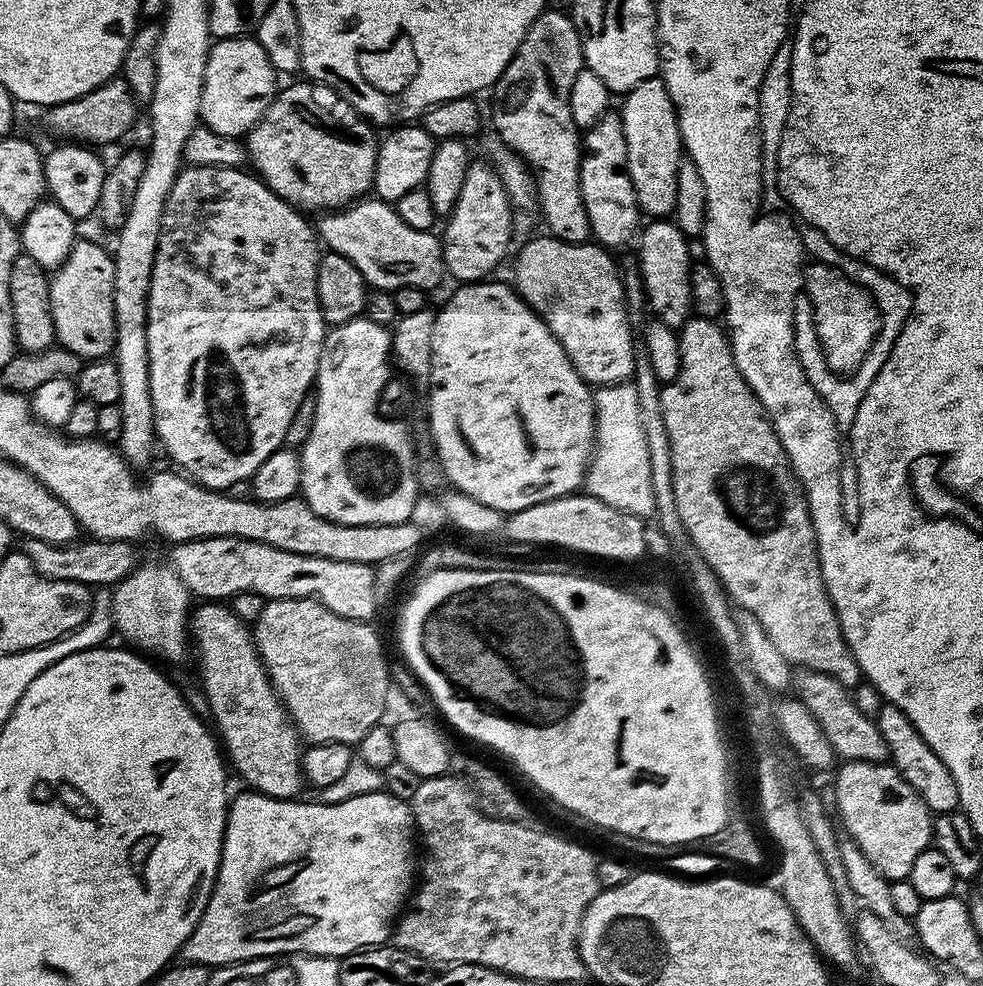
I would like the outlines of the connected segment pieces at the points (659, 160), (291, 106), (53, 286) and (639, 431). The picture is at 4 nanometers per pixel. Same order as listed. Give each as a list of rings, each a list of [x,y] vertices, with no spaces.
[[[660,78],[638,82],[638,86],[631,88],[623,100],[622,119],[628,151],[628,173],[634,182],[636,202],[645,217],[671,217],[676,210],[678,166],[682,159],[676,108]]]
[[[301,81],[277,93],[263,119],[246,134],[245,151],[267,187],[294,208],[304,212],[339,210],[363,199],[373,189],[380,140],[375,127],[354,110],[347,99],[324,85]]]
[[[80,238],[70,250],[66,262],[55,269],[48,286],[59,347],[67,348],[88,362],[98,361],[113,351],[116,339],[112,297],[114,274],[113,253],[92,240]]]
[[[625,382],[604,386],[595,393],[596,439],[594,455],[584,477],[587,495],[631,516],[647,518],[656,510],[652,489],[650,454],[640,421],[640,407],[635,383]]]

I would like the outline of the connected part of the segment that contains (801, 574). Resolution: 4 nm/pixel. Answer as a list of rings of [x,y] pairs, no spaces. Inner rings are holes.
[[[696,316],[695,318],[689,318],[687,322],[684,323],[684,327],[679,329],[678,335],[680,339],[680,352],[681,352],[681,362],[680,369],[678,370],[677,377],[673,381],[665,383],[660,389],[660,405],[662,406],[662,422],[666,422],[666,434],[668,435],[668,441],[670,442],[670,450],[672,451],[672,489],[676,495],[676,509],[680,515],[680,522],[683,528],[683,531],[688,532],[690,539],[696,543],[696,552],[698,556],[704,559],[710,568],[716,572],[716,576],[720,579],[721,583],[724,586],[727,595],[731,597],[733,601],[737,604],[740,603],[745,613],[748,613],[754,617],[761,624],[762,630],[766,632],[767,638],[770,638],[774,642],[775,646],[778,646],[778,651],[782,654],[784,659],[788,660],[788,663],[792,666],[795,666],[800,670],[807,670],[809,672],[822,672],[825,676],[834,676],[837,680],[841,682],[849,682],[855,676],[858,676],[858,665],[856,662],[856,657],[852,655],[845,639],[843,632],[840,631],[840,617],[836,614],[836,607],[832,604],[831,598],[828,597],[828,591],[824,589],[824,580],[820,577],[820,553],[818,551],[818,545],[816,543],[816,531],[812,529],[812,517],[808,514],[808,502],[804,495],[803,487],[798,483],[798,477],[795,472],[792,471],[792,465],[788,463],[788,456],[784,453],[784,447],[782,442],[778,438],[778,434],[775,430],[772,429],[772,422],[768,419],[767,412],[764,411],[762,402],[758,397],[756,397],[756,391],[752,389],[751,386],[746,382],[746,378],[738,370],[736,365],[736,359],[732,353],[732,341],[730,339],[729,333],[725,331],[723,327],[719,328],[719,323],[716,320],[707,320],[701,316]]]

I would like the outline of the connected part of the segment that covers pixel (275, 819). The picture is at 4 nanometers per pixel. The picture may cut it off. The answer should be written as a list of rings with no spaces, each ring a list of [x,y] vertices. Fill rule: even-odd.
[[[243,790],[231,797],[228,805],[228,821],[224,826],[224,845],[220,847],[220,868],[216,872],[216,884],[204,905],[204,913],[194,926],[190,938],[186,938],[182,956],[189,964],[241,963],[243,960],[276,956],[283,958],[288,952],[304,952],[308,956],[343,958],[352,952],[363,952],[366,948],[380,946],[393,935],[394,925],[401,915],[402,905],[409,899],[414,888],[414,860],[412,864],[412,844],[414,848],[414,821],[412,805],[399,800],[387,790],[352,797],[341,804],[299,804],[299,799],[275,800],[273,796],[263,796],[255,790]]]

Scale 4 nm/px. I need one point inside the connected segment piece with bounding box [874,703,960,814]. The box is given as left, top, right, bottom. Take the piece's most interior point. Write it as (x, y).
(910, 755)

